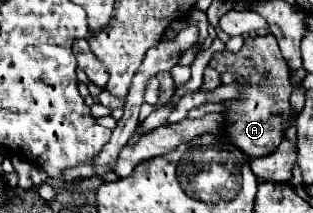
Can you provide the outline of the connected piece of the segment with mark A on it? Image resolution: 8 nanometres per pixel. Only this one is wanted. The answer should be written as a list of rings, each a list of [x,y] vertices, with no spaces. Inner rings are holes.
[[[272,33],[248,37],[244,41],[244,47],[238,53],[220,51],[214,53],[210,59],[210,65],[222,73],[232,67],[234,73],[240,75],[240,81],[250,81],[238,99],[232,99],[226,103],[228,113],[228,137],[238,145],[248,157],[262,157],[272,153],[280,139],[284,137],[284,129],[288,127],[288,115],[290,115],[290,68],[282,56],[276,39]]]

